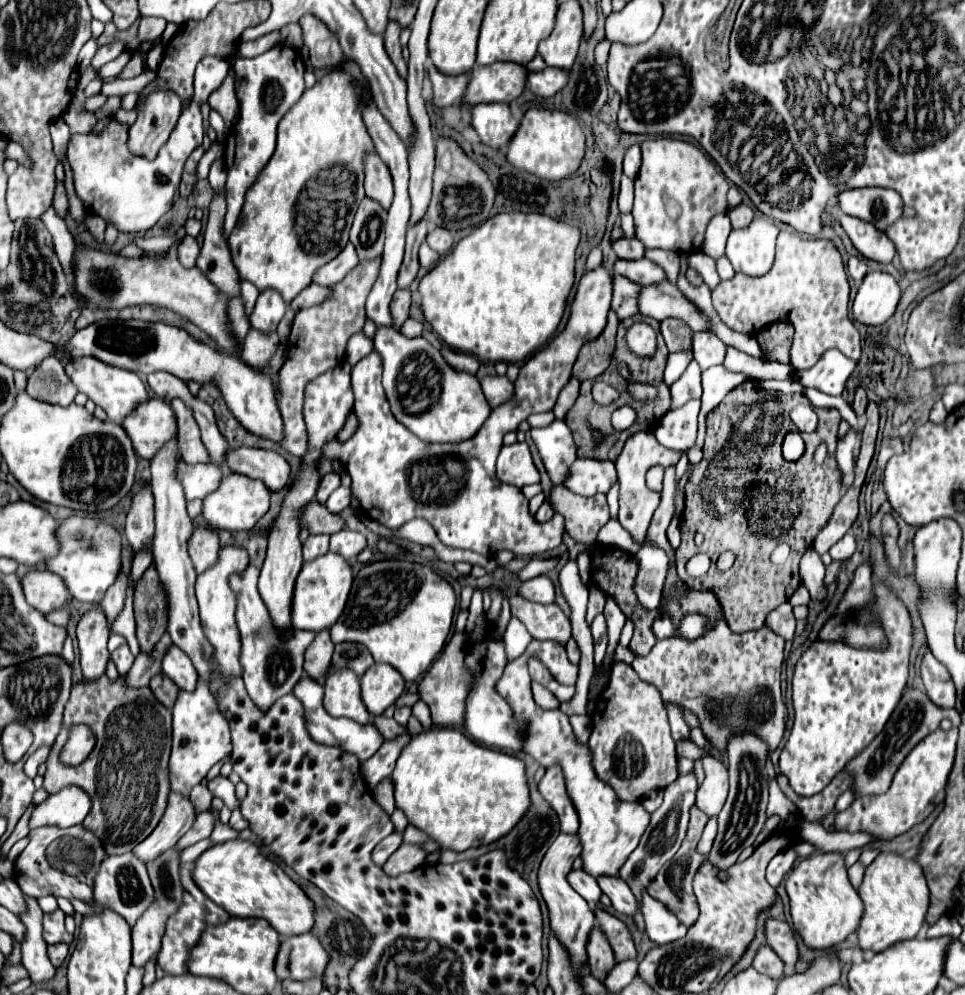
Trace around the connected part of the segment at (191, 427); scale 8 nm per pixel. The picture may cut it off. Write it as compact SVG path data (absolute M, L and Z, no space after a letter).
M173 398L171 408L179 422L179 448L187 462L209 462L207 450L201 442L201 432L193 418L193 410L183 402Z

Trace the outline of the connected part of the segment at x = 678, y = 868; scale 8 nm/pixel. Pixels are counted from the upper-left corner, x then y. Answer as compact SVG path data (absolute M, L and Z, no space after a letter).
M697 806L691 808L689 812L689 828L687 828L687 836L679 848L679 852L675 854L673 862L669 866L665 866L659 874L657 874L657 880L651 882L651 886L647 888L647 892L659 900L661 904L669 906L669 912L673 912L685 926L693 926L697 916L699 916L699 906L697 906L697 900L695 900L695 894L693 894L693 876L699 868L699 864L705 860L703 854L697 852L697 842L703 834L703 828L707 824L709 816L705 816L705 812L701 812Z

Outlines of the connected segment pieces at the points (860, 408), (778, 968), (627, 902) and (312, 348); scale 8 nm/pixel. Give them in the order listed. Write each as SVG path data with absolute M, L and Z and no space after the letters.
M857 388L857 392L855 392L855 398L853 398L853 410L855 410L855 414L859 416L859 418L863 418L863 414L865 414L867 407L867 394L863 388Z
M761 946L753 958L753 968L761 974L769 974L773 978L781 978L783 976L783 962L781 958L769 948L769 946Z
M601 876L599 886L611 898L613 908L617 912L627 914L627 916L633 916L637 912L637 900L631 888L625 884L625 880L621 880L619 876Z
M381 256L377 260L361 260L357 268L353 268L345 280L331 286L331 294L315 306L309 306L305 310L299 310L289 342L287 342L287 362L281 368L281 398L279 398L279 410L285 422L285 440L283 448L289 450L295 456L303 456L307 452L309 434L303 422L303 402L305 402L305 386L321 376L323 372L335 368L345 358L345 344L347 340L363 330L363 324L367 320L365 316L365 300L371 292L371 286L377 280L377 272L381 268Z

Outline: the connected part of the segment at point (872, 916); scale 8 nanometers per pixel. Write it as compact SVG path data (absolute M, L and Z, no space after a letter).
M881 852L865 870L859 896L865 904L865 914L859 926L859 948L863 952L871 950L877 954L899 940L915 938L919 934L929 908L929 886L915 860L907 860L893 852Z

